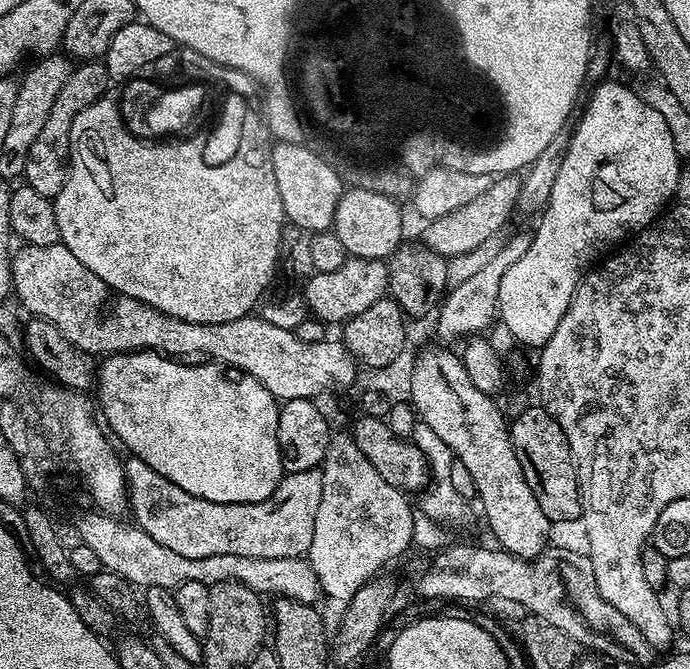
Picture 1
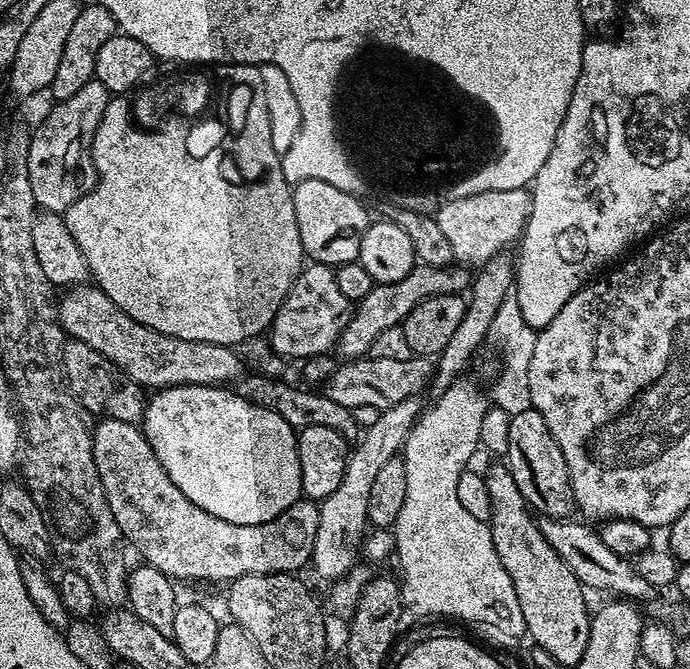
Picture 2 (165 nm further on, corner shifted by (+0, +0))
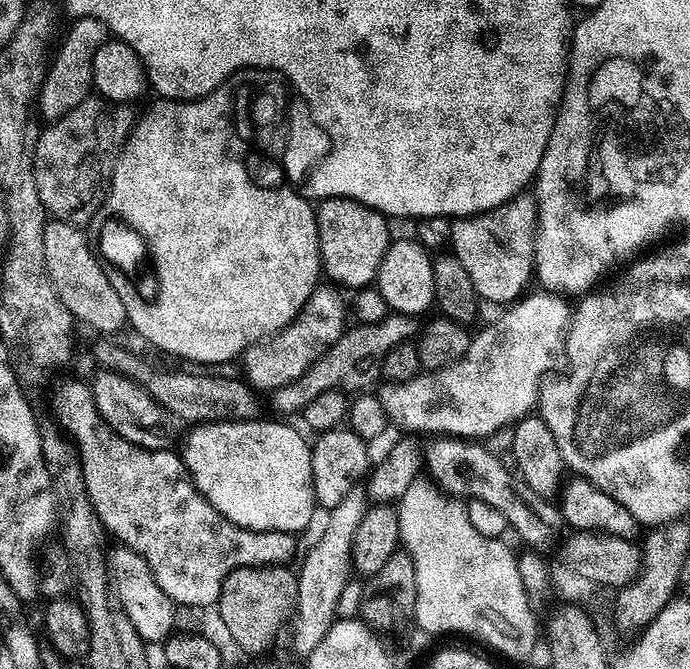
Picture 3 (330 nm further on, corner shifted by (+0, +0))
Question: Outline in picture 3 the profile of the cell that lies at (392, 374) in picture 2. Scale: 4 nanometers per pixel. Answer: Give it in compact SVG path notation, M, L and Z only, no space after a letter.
M539 290L531 296L531 294L525 295L523 298L507 305L503 309L504 312L500 317L497 318L493 324L488 324L480 333L475 333L472 336L472 341L468 347L468 354L464 356L458 362L454 362L450 366L445 368L438 368L435 370L424 370L421 371L419 376L415 376L410 382L405 384L390 384L385 383L384 389L378 392L382 406L386 410L389 421L393 425L396 424L400 428L405 428L405 433L416 434L412 432L432 432L428 434L443 434L448 438L484 438L480 436L492 436L495 432L500 432L504 427L507 429L509 426L515 425L516 421L521 420L524 416L529 415L537 407L540 399L540 385L544 383L546 377L549 375L548 372L552 368L552 363L555 362L556 356L563 357L566 352L566 345L568 343L568 329L570 327L570 321L574 315L573 309L568 308L568 304L563 295L557 294L551 290Z

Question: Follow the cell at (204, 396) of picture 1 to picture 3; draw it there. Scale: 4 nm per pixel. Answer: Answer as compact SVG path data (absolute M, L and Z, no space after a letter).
M260 419L193 427L188 441L187 436L183 441L184 465L210 506L230 522L255 532L300 534L318 512L309 441L304 441L305 433L299 427L288 425L291 423Z

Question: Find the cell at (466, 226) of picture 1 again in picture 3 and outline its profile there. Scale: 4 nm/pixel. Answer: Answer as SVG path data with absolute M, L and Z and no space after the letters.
M389 314L382 322L357 323L355 327L345 330L338 338L338 342L334 342L334 346L330 346L330 350L326 350L326 354L322 354L322 358L318 358L314 366L310 366L302 375L294 378L294 382L286 382L286 386L272 389L270 393L272 408L276 412L281 412L276 414L292 418L288 416L294 415L295 412L296 415L303 413L304 408L310 406L310 402L314 402L314 398L318 398L318 394L326 390L359 394L371 389L373 387L371 384L381 379L380 371L382 362L386 362L386 354L390 354L394 346L407 344L417 335L418 320L415 316Z

